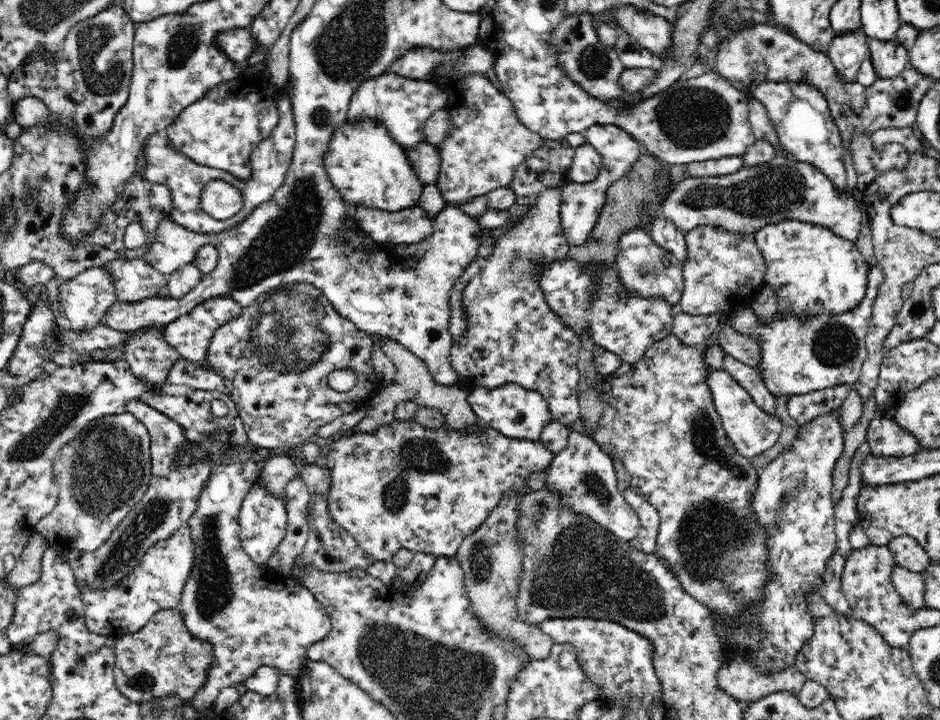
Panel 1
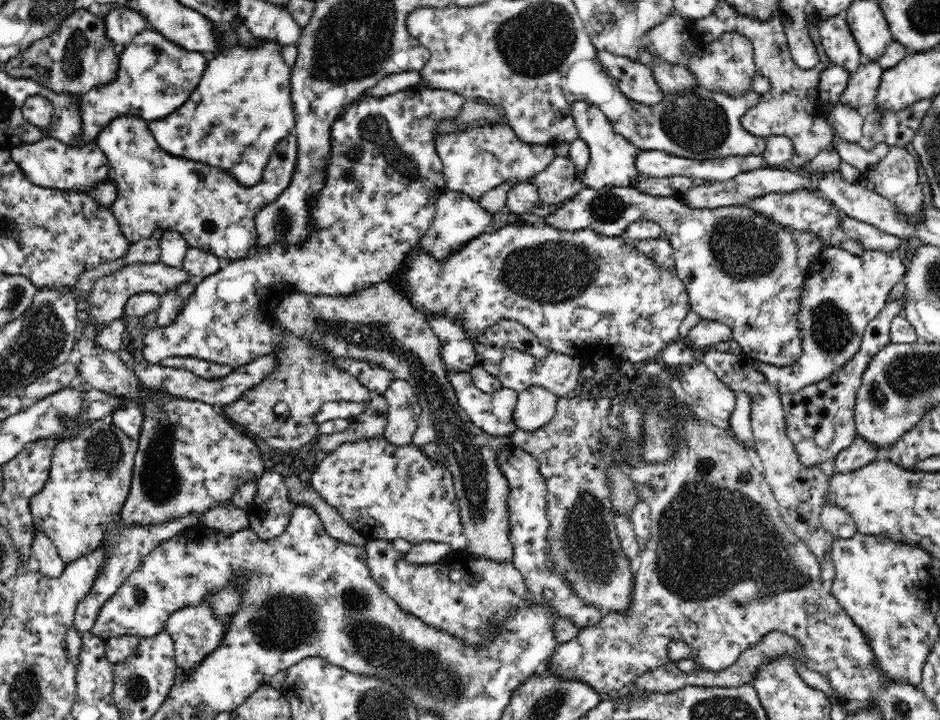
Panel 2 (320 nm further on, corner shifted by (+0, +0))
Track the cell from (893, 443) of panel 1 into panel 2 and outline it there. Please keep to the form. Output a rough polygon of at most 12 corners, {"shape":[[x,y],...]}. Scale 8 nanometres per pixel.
{"shape":[[857,436],[836,454],[837,473],[862,468],[880,457],[876,447]]}

